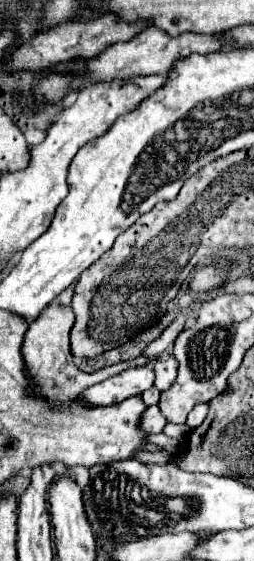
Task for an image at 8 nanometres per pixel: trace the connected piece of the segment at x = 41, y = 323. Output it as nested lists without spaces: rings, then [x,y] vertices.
[[[57,303],[57,305],[45,307],[45,313],[41,313],[41,317],[37,317],[29,325],[29,329],[25,333],[25,341],[23,341],[21,353],[23,353],[25,365],[29,369],[29,375],[33,377],[33,387],[43,397],[67,403],[67,401],[77,397],[81,391],[85,391],[93,383],[99,383],[99,381],[109,379],[109,377],[115,377],[117,373],[121,373],[121,371],[131,367],[143,366],[154,361],[144,355],[140,355],[130,362],[127,361],[127,363],[117,363],[117,365],[111,365],[111,367],[105,367],[105,369],[99,369],[99,371],[93,371],[93,373],[83,373],[83,371],[79,371],[79,367],[77,367],[77,363],[75,363],[70,351],[70,331],[71,327],[73,327],[73,321],[75,321],[73,311],[69,307],[63,307],[63,305]]]

